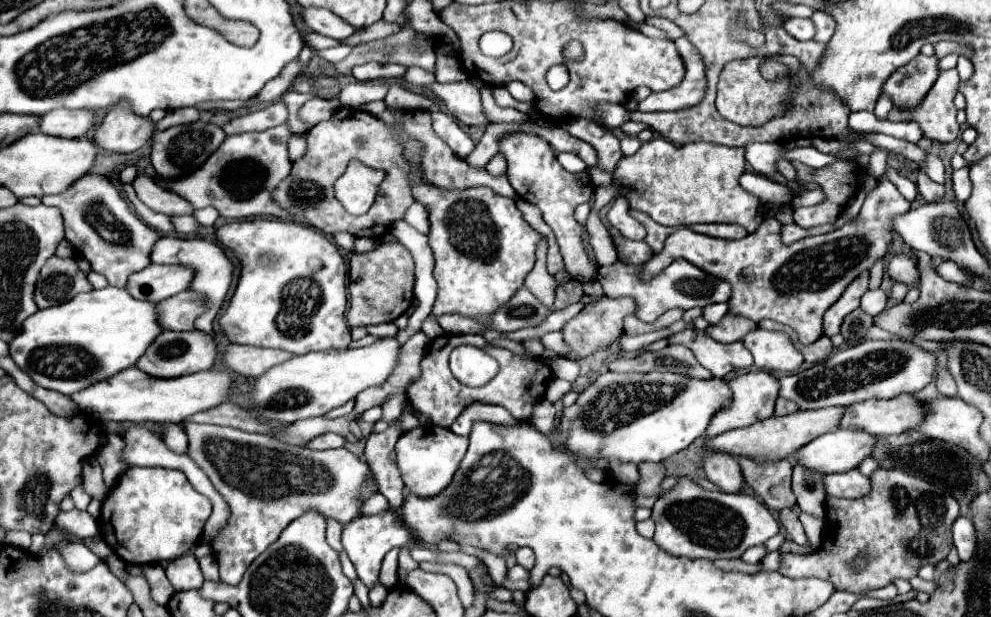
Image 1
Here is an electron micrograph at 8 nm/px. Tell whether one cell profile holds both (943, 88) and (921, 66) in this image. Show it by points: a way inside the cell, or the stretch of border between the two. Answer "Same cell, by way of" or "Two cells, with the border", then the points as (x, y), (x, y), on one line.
Two cells, with the border (893, 108), (903, 112), (916, 112), (917, 108), (921, 107), (922, 101), (932, 88), (932, 85), (936, 82), (939, 72)

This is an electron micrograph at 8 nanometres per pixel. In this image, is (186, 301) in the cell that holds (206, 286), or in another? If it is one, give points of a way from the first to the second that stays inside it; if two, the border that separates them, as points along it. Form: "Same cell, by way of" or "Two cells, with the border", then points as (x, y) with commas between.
Two cells, with the border (189, 290), (196, 292), (198, 295), (201, 295), (206, 306), (205, 313), (201, 314), (195, 320), (193, 330)

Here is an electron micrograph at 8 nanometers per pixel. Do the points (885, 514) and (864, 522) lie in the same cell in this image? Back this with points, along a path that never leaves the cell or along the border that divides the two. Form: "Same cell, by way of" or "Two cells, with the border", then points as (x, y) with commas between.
Same cell, by way of (874, 514)

